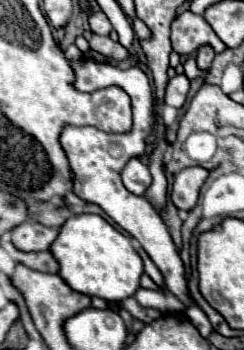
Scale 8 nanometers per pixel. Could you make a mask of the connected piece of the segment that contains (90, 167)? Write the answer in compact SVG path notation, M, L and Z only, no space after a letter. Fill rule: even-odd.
M92 58L72 60L70 66L76 76L76 80L72 82L76 90L96 92L100 88L118 86L130 96L130 102L132 102L132 128L124 134L102 132L94 126L64 126L62 128L60 146L70 162L74 194L78 198L82 198L84 202L100 206L120 228L124 228L130 236L134 236L140 242L140 246L146 250L150 260L156 264L156 268L162 272L166 288L180 300L190 300L188 288L186 288L186 278L184 278L184 266L182 266L178 250L170 238L170 232L166 230L166 224L162 222L162 218L158 218L158 212L148 204L148 200L144 196L138 198L138 196L130 194L122 186L122 180L120 180L122 166L130 158L140 158L144 154L144 150L146 150L144 140L152 132L152 126L154 126L154 98L152 98L148 76L136 66L122 70L118 66L102 64Z

